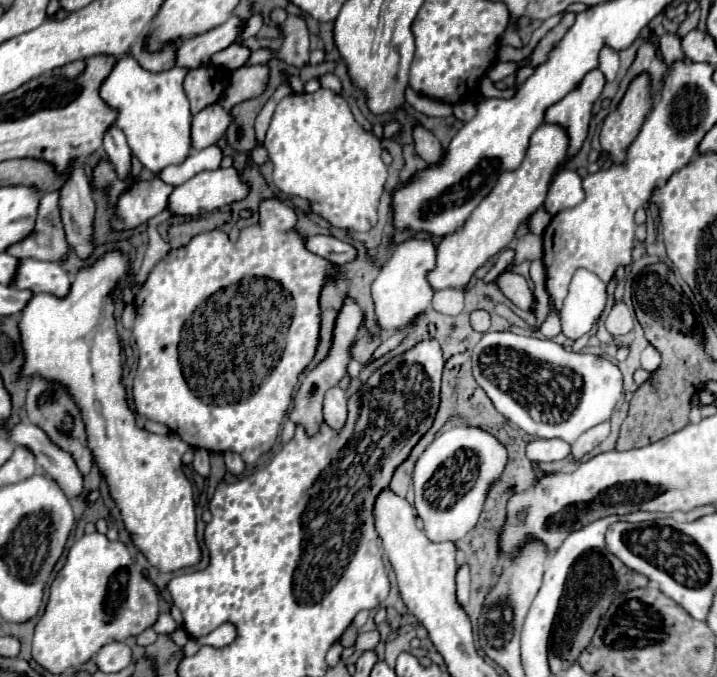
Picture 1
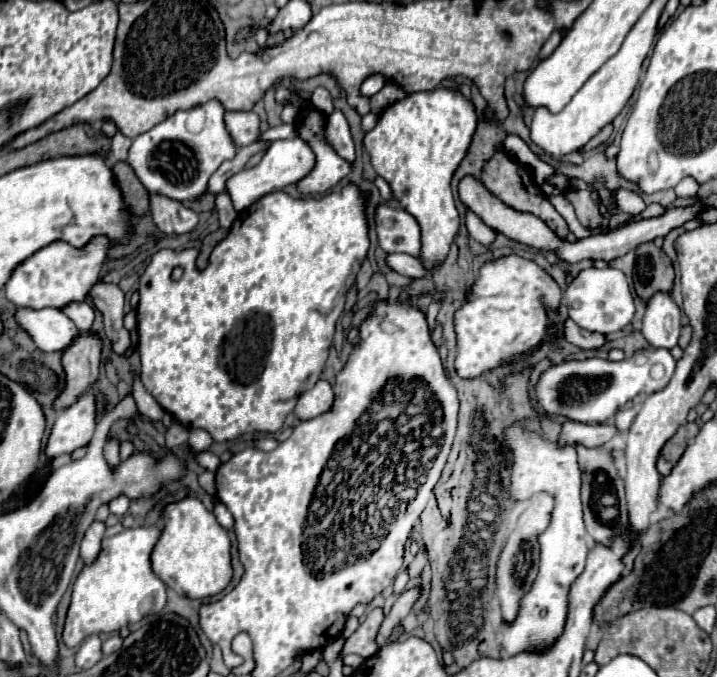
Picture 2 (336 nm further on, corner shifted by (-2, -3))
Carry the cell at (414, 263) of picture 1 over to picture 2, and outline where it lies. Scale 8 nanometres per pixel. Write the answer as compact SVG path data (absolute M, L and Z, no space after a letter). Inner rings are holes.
M420 91L392 103L380 113L378 125L364 135L372 167L388 181L392 195L420 225L422 249L418 259L440 267L458 233L458 211L450 181L460 165L476 129L478 115L468 99L456 91Z

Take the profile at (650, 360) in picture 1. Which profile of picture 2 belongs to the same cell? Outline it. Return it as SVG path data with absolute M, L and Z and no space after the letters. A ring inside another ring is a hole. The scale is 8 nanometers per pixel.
M656 293L648 301L642 335L654 349L676 347L680 335L680 309L674 303L672 295Z

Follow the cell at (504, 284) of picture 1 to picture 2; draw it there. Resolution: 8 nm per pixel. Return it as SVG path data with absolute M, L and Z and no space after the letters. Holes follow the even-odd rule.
M566 319L562 323L562 333L564 333L564 339L580 349L596 349L604 343L604 337L600 333L590 333L590 331L584 331L580 329L572 319Z

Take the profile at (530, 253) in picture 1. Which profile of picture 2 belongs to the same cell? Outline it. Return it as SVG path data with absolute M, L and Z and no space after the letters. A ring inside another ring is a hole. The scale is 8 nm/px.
M468 211L466 215L466 227L468 227L468 233L482 245L492 245L496 241L496 231L486 223L482 223L482 219L472 211Z

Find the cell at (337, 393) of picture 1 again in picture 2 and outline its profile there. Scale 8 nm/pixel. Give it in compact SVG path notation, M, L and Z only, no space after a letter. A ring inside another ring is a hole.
M320 379L310 391L306 391L298 399L298 405L296 405L294 413L298 415L298 419L306 421L306 419L312 419L312 417L318 417L318 415L330 411L332 403L334 403L332 385L324 379Z

